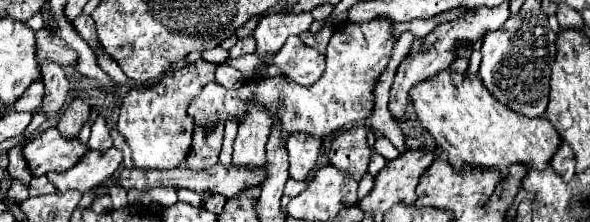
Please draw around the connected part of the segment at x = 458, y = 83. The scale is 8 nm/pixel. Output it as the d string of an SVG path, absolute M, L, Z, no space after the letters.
M440 71L436 77L418 83L418 87L410 91L410 97L418 119L442 147L448 163L454 169L496 169L502 177L498 187L506 183L508 169L514 163L524 165L528 171L550 167L554 151L558 151L558 145L562 145L562 137L558 137L556 129L546 117L530 119L512 111L510 107L496 101L476 75L464 77L460 73Z

